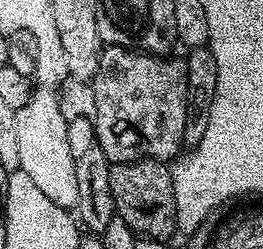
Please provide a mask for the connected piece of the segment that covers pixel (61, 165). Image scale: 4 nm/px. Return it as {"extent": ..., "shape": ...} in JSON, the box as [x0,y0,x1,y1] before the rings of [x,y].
{"extent":[16,43,80,209],"shape":[[[42,43],[42,67],[36,67],[33,75],[42,75],[42,87],[32,87],[28,105],[17,108],[16,142],[22,154],[21,171],[32,177],[32,182],[44,192],[44,197],[56,205],[67,209],[78,206],[80,192],[76,186],[76,165],[72,165],[72,152],[68,149],[68,133],[66,132],[67,116],[60,111],[58,100],[58,75],[62,75],[62,67],[54,63],[54,43]]]}

